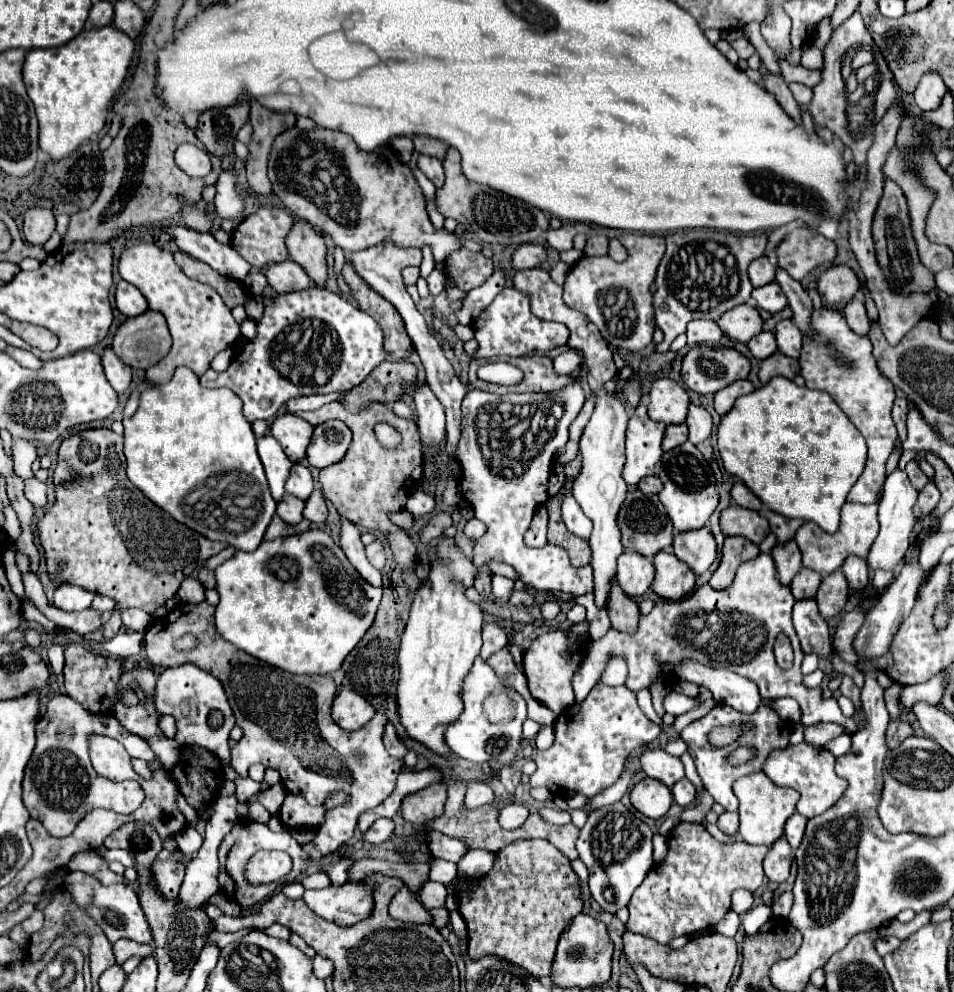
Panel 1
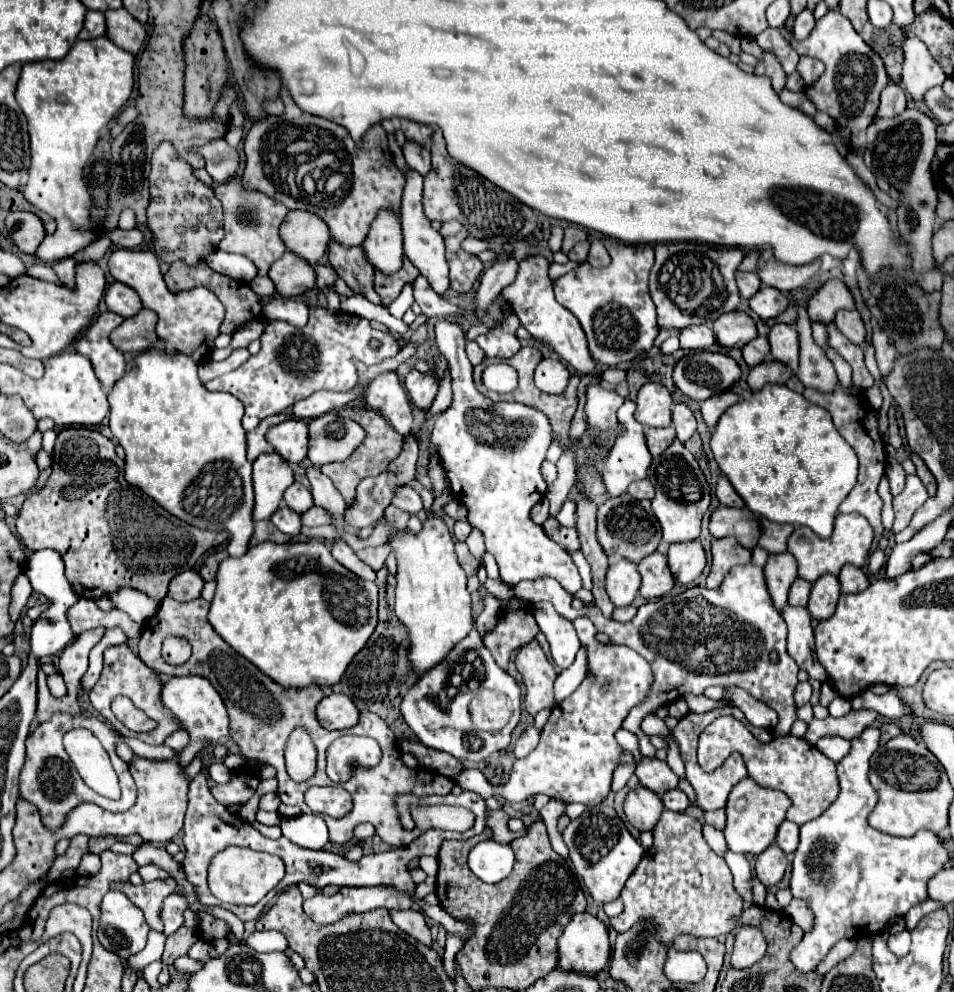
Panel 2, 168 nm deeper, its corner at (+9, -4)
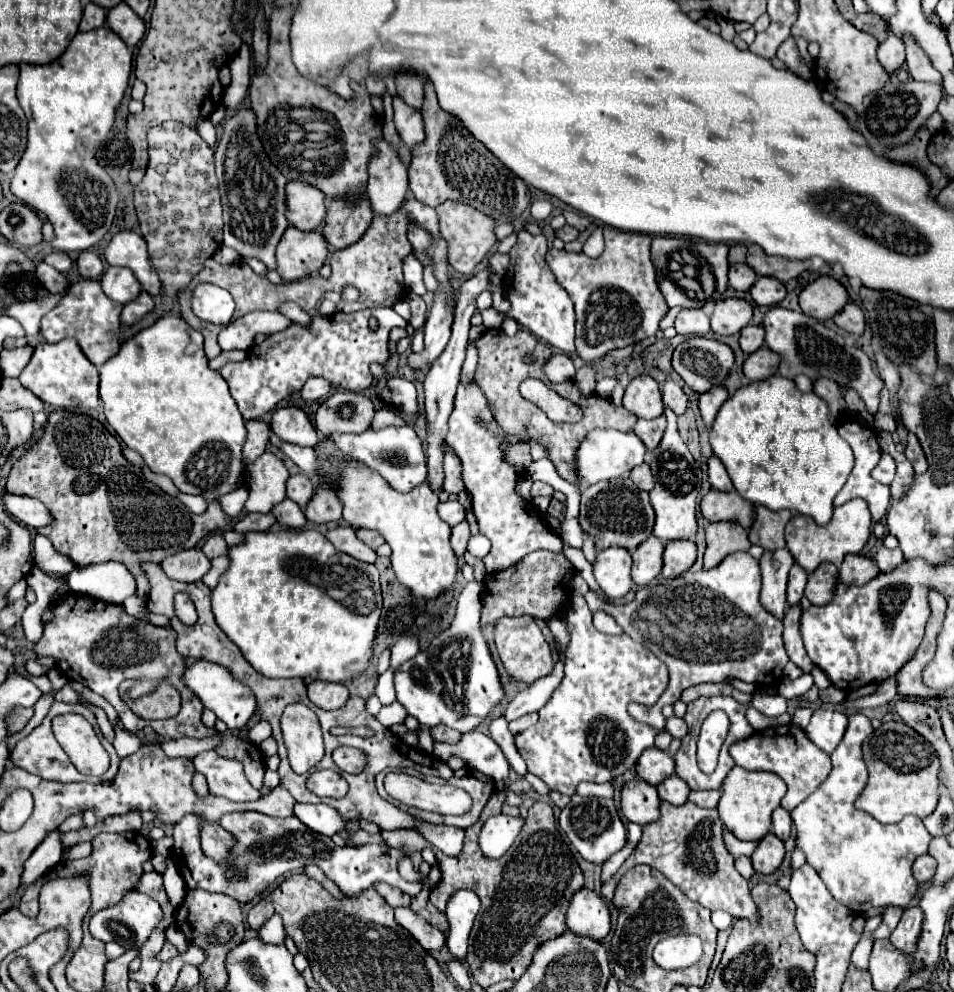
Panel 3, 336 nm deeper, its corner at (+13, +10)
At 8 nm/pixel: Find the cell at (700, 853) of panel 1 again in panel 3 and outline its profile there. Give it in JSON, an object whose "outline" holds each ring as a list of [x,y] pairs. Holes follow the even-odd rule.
{"outline":[[[662,802],[660,818],[642,828],[642,838],[634,850],[604,886],[602,896],[612,900],[618,878],[636,864],[650,864],[660,870],[672,884],[676,884],[690,900],[702,904],[708,910],[724,910],[734,918],[748,918],[752,922],[758,920],[758,910],[754,900],[750,898],[750,888],[746,878],[738,874],[734,868],[734,856],[724,846],[724,824],[718,816],[718,810],[706,810],[692,802],[682,806],[670,806]]]}

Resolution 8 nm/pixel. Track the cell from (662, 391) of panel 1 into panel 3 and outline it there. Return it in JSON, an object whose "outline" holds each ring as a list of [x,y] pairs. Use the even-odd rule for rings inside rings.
{"outline":[[[652,376],[632,378],[624,392],[622,406],[628,412],[632,412],[644,420],[652,420],[652,418],[660,416],[664,412],[664,404],[662,404],[662,394],[660,394],[658,382]]]}

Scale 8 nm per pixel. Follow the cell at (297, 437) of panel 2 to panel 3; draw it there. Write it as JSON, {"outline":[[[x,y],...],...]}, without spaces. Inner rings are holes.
{"outline":[[[286,406],[286,408],[276,410],[272,414],[270,428],[284,442],[290,442],[296,446],[316,446],[318,444],[316,428],[302,408]]]}

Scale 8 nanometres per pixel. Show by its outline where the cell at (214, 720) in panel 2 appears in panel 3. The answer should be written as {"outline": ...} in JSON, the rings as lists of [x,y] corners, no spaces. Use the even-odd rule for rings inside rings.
{"outline":[[[198,660],[196,664],[192,664],[192,666],[186,668],[184,680],[186,680],[188,688],[194,694],[198,694],[198,698],[202,700],[202,704],[206,708],[210,708],[220,720],[224,720],[230,730],[244,728],[248,724],[248,720],[254,716],[256,708],[258,708],[258,702],[254,698],[254,692],[246,684],[238,682],[236,678],[232,678],[230,676],[230,670],[226,670],[224,666],[218,666],[216,662]]]}

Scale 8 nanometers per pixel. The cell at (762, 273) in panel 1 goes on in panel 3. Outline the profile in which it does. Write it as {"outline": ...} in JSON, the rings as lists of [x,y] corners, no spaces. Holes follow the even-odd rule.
{"outline":[[[734,264],[730,266],[730,272],[728,272],[728,284],[738,290],[738,292],[746,292],[750,290],[750,286],[754,284],[756,280],[756,274],[754,270],[748,266],[748,264]]]}

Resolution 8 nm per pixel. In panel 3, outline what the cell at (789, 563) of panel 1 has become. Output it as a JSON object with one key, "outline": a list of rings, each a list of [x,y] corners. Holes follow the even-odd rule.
{"outline":[[[786,548],[764,552],[760,558],[760,570],[762,570],[760,604],[778,620],[782,620],[786,614],[786,582],[788,582],[788,572],[792,564],[794,564],[794,558]]]}

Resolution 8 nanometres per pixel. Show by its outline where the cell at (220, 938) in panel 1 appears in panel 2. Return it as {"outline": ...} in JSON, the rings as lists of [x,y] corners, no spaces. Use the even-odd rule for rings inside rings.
{"outline":[[[189,956],[179,957],[174,961],[174,966],[180,970],[180,972],[188,972],[191,976],[201,970],[202,968],[192,968],[196,964],[196,961]]]}

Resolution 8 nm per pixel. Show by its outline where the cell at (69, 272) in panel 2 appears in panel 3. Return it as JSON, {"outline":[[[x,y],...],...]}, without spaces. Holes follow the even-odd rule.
{"outline":[[[52,294],[52,296],[46,298],[42,304],[30,302],[30,300],[28,300],[28,302],[16,302],[14,306],[10,306],[10,308],[6,310],[8,316],[16,318],[16,320],[22,324],[25,338],[28,344],[33,348],[45,342],[44,337],[39,334],[40,318],[42,318],[46,312],[50,312],[50,310],[60,302],[62,296],[64,296],[64,294]]]}

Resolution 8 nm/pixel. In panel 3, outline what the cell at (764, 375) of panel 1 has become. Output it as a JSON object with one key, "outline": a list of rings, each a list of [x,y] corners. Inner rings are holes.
{"outline":[[[762,346],[760,350],[756,350],[754,354],[750,354],[744,362],[744,374],[750,380],[762,380],[762,378],[770,378],[778,372],[778,364],[780,364],[780,356],[774,354],[770,348]]]}

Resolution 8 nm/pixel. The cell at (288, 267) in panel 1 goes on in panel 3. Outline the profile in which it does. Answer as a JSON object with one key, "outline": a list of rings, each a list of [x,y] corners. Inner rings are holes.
{"outline":[[[288,226],[282,242],[278,244],[278,274],[284,282],[294,282],[310,276],[314,270],[320,270],[328,256],[328,244],[322,232],[302,232],[294,226]]]}

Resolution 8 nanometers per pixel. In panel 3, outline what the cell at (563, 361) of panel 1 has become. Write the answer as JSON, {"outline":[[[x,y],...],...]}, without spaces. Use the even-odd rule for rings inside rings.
{"outline":[[[558,352],[558,354],[554,354],[554,356],[550,358],[550,362],[544,366],[544,372],[546,372],[546,376],[548,376],[550,382],[558,384],[558,382],[572,380],[576,370],[574,370],[572,360],[570,360],[566,354]]]}

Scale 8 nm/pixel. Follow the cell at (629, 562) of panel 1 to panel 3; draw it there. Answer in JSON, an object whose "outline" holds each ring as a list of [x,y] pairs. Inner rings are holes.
{"outline":[[[606,548],[596,554],[596,562],[592,564],[594,568],[594,578],[600,584],[602,592],[616,600],[628,594],[632,588],[632,578],[630,578],[630,568],[632,568],[632,558],[628,550],[622,548]]]}

